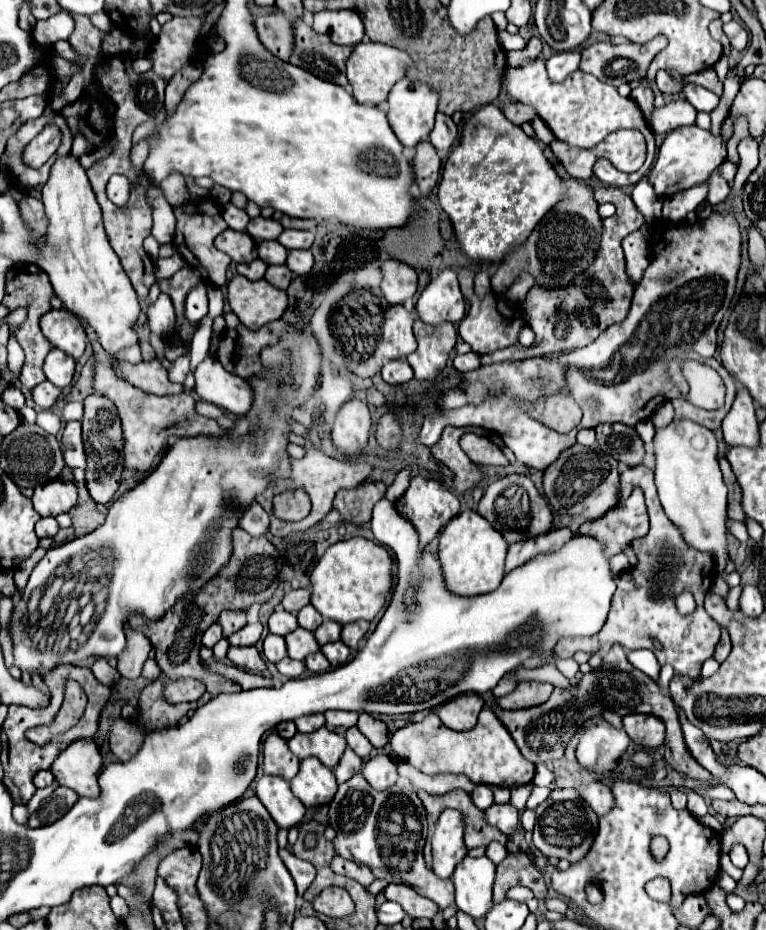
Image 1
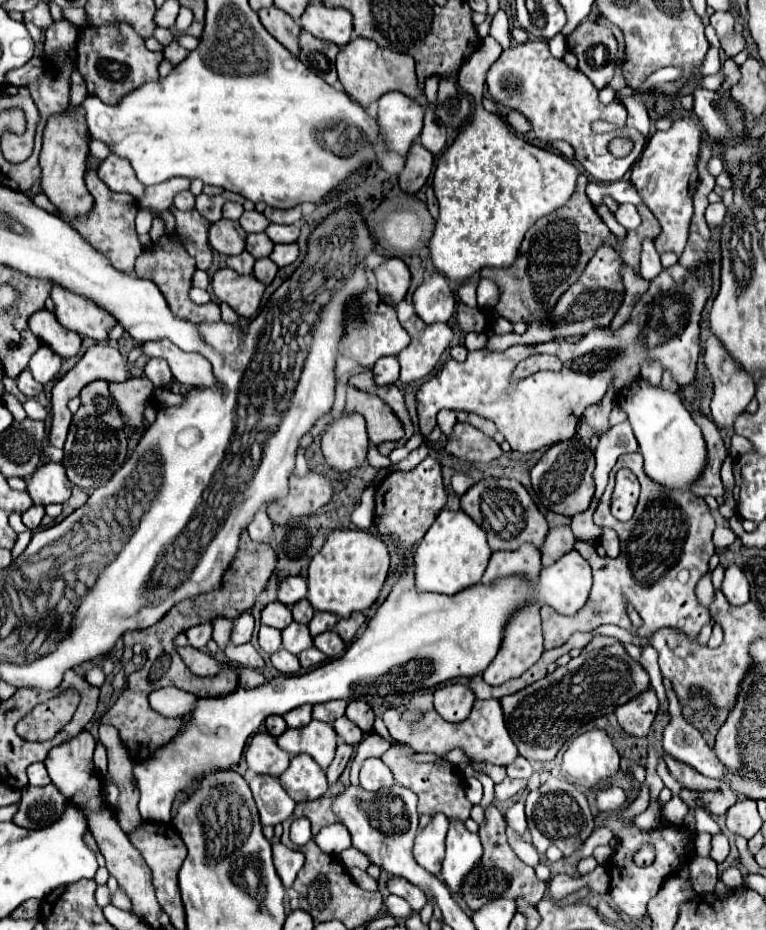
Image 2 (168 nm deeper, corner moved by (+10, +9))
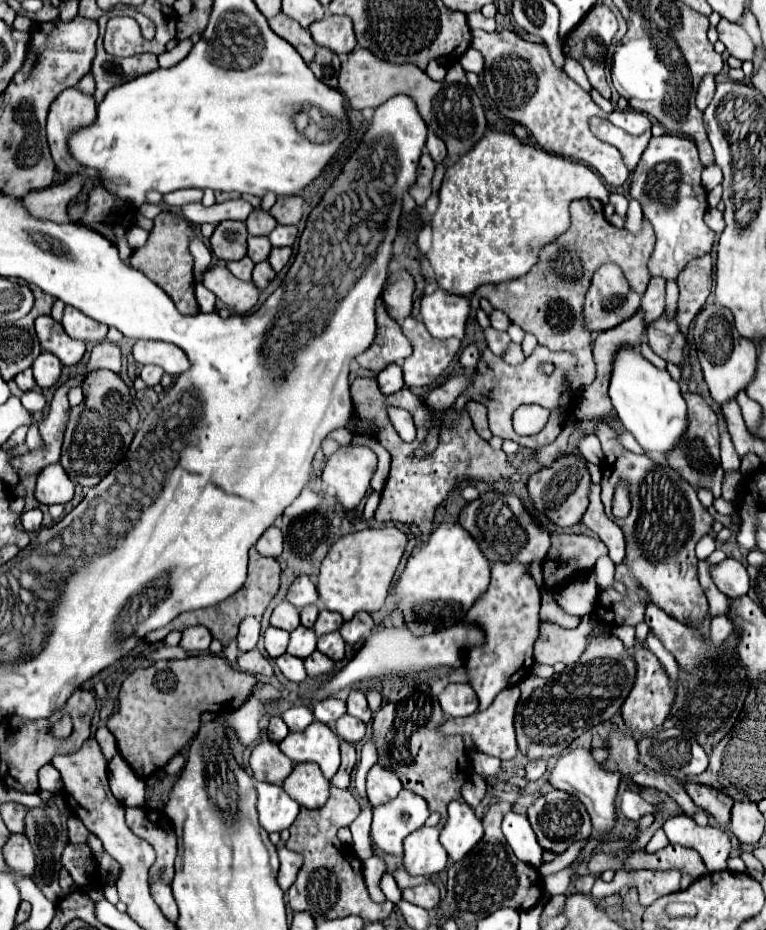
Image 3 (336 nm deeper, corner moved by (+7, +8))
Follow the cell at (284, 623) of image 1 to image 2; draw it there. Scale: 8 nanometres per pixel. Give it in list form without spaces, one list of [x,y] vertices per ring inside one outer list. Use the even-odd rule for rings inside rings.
[[[272,602],[262,610],[262,624],[266,624],[266,626],[284,630],[290,622],[292,622],[290,606],[286,606],[282,602]]]

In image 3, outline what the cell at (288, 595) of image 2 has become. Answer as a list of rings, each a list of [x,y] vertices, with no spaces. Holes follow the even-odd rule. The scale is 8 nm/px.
[[[305,575],[297,577],[297,579],[291,583],[289,591],[287,591],[287,601],[289,601],[291,605],[295,605],[297,609],[303,609],[305,605],[317,603],[317,589],[315,589],[315,585],[311,583],[311,579],[305,577]]]

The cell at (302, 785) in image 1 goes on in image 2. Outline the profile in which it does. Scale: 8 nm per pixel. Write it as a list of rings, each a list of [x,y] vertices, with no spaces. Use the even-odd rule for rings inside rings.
[[[298,754],[292,758],[288,770],[280,776],[280,782],[296,802],[316,800],[328,790],[326,772],[314,762],[314,758],[306,754]]]

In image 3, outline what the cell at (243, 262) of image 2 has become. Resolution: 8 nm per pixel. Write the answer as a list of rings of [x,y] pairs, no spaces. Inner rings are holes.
[[[243,257],[239,261],[229,261],[227,263],[227,269],[237,277],[237,279],[243,279],[243,281],[251,281],[251,271],[253,271],[255,263],[249,259],[249,257]]]

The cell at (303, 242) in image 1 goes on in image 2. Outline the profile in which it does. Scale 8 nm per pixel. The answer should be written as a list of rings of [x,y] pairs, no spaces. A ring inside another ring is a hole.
[[[270,224],[266,228],[266,234],[274,244],[290,244],[290,242],[296,242],[296,238],[300,234],[300,228],[298,228],[298,224],[290,224],[290,226]]]

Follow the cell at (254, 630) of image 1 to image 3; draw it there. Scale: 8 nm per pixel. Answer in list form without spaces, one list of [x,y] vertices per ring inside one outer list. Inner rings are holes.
[[[245,617],[241,621],[241,627],[239,627],[239,635],[237,635],[237,643],[239,643],[239,649],[241,651],[249,651],[257,645],[257,639],[259,639],[259,621],[255,617]]]

